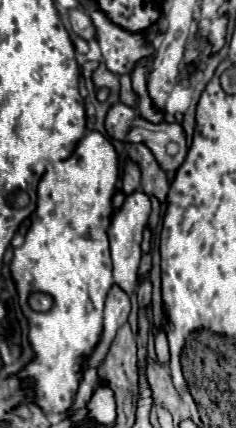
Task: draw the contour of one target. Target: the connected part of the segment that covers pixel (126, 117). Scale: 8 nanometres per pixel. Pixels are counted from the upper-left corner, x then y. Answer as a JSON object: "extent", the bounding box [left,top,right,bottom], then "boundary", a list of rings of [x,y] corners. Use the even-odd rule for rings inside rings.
{"extent":[105,102,187,172],"boundary":[[[119,102],[109,108],[109,112],[107,112],[107,116],[105,116],[105,130],[107,130],[109,138],[113,138],[113,140],[125,140],[125,142],[135,142],[135,144],[145,144],[145,146],[155,154],[159,166],[161,166],[165,172],[175,172],[175,170],[183,164],[183,160],[185,160],[185,156],[187,156],[187,142],[185,142],[185,132],[183,132],[183,128],[181,128],[181,124],[161,122],[159,126],[155,126],[155,124],[151,124],[151,122],[143,122],[143,118],[139,118],[133,108],[129,108],[129,106],[125,106],[125,104],[119,104]],[[169,142],[179,144],[179,152],[177,152],[175,156],[169,156],[167,150],[165,150],[165,146],[167,146]]]}

